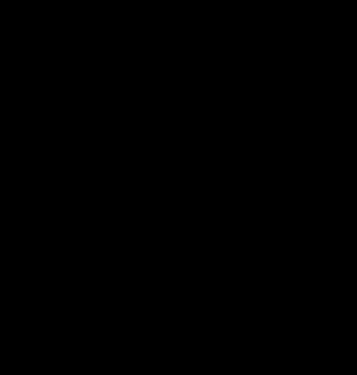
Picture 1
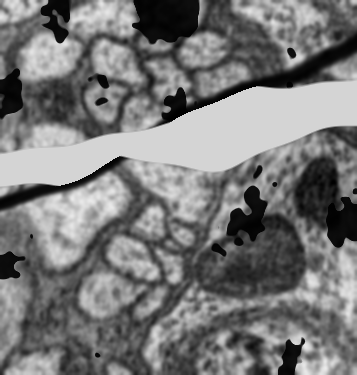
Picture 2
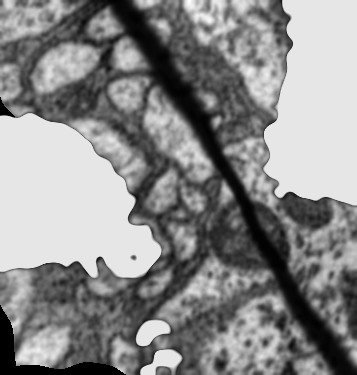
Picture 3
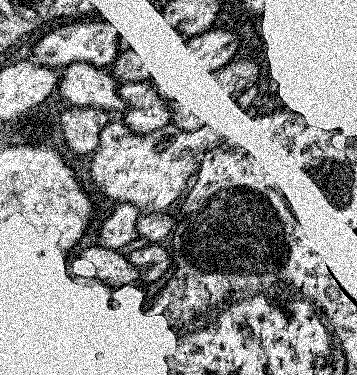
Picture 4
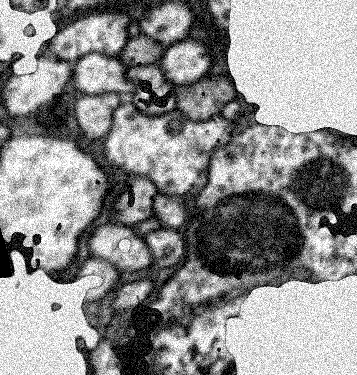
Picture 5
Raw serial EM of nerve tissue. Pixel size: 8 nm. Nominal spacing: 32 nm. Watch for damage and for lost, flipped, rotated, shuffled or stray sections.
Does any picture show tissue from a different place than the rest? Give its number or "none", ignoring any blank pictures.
none

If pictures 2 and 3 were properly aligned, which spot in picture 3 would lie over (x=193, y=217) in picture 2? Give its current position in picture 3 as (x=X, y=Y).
(x=207, y=175)

